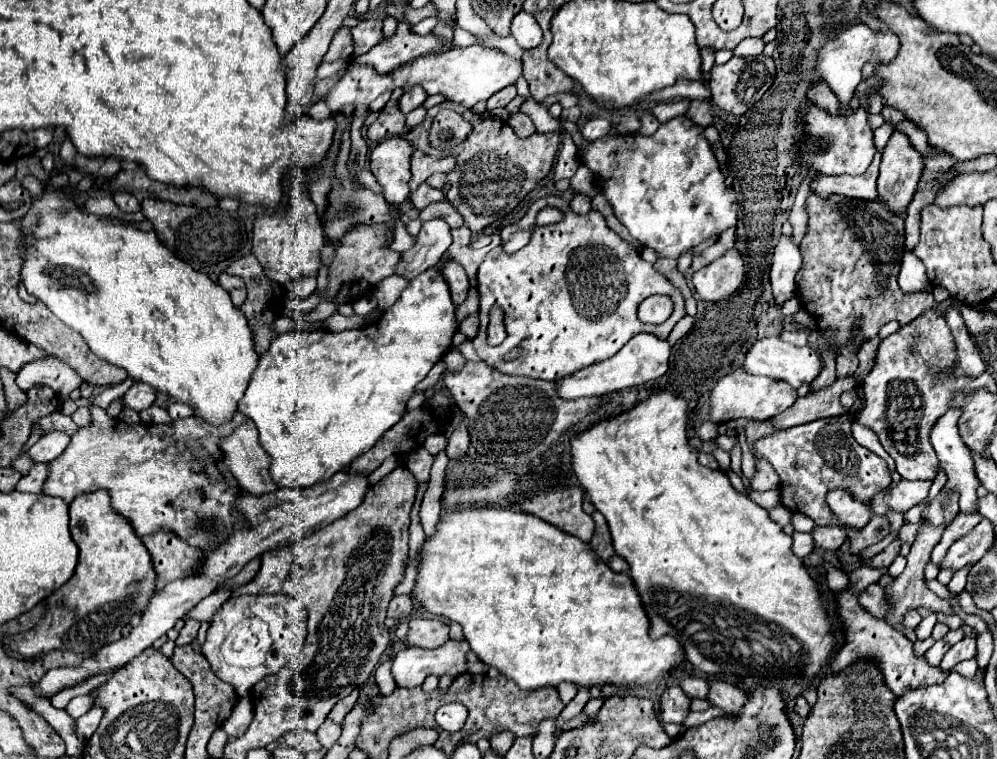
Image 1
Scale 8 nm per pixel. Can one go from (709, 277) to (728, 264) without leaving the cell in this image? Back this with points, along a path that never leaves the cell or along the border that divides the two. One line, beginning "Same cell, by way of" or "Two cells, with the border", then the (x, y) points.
Same cell, by way of (716, 267)

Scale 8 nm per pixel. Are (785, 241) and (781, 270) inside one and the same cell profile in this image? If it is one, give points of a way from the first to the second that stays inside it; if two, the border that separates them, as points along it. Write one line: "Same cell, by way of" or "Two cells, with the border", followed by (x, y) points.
Same cell, by way of (785, 256)

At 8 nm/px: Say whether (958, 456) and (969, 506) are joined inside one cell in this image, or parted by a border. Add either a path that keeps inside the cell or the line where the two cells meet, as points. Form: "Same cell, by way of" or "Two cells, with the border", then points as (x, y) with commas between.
Same cell, by way of (963, 481)

